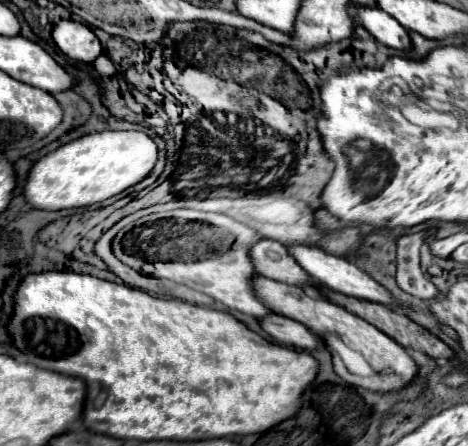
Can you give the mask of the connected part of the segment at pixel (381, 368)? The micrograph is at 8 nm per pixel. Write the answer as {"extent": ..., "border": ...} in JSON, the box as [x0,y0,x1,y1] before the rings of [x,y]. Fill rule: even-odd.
{"extent":[254,275,418,393],"border":[[[258,275],[254,279],[254,289],[256,289],[256,295],[270,309],[276,309],[276,313],[280,313],[284,317],[290,317],[290,319],[296,319],[296,321],[302,321],[304,325],[308,325],[308,327],[312,327],[316,331],[336,333],[344,341],[344,345],[348,345],[352,351],[358,351],[358,353],[364,355],[364,359],[368,361],[368,365],[374,371],[370,377],[358,377],[358,375],[348,373],[348,369],[342,363],[340,355],[332,355],[334,357],[334,369],[336,369],[336,373],[348,385],[354,385],[354,387],[360,387],[360,389],[368,389],[368,391],[374,391],[374,393],[392,393],[392,391],[398,391],[398,389],[410,385],[416,379],[418,365],[408,355],[408,351],[404,347],[400,347],[396,341],[392,341],[388,335],[384,335],[380,329],[376,329],[374,325],[370,325],[364,319],[356,317],[354,313],[346,311],[344,307],[328,301],[326,297],[314,297],[312,299],[300,287],[286,285],[286,283],[280,283],[280,281],[272,281],[272,279],[266,279],[262,275]]]}

